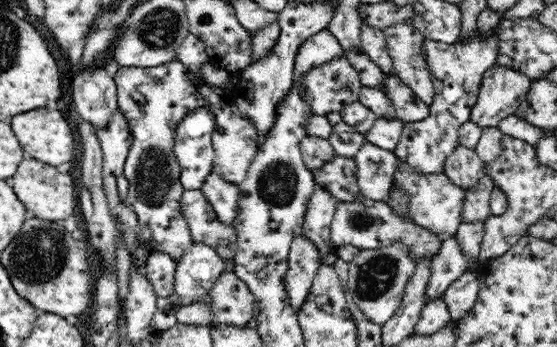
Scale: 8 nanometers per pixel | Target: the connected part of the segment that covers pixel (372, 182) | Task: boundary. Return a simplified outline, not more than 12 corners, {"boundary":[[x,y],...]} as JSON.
{"boundary":[[365,141],[354,158],[359,193],[385,201],[395,153]]}

